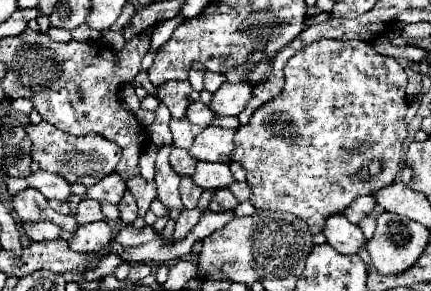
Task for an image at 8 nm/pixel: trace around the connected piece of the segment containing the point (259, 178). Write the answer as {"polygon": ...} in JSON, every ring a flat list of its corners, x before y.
{"polygon":[[330,39,314,41,306,49,298,51,284,65,284,77,286,77,286,85,284,85,282,93,278,97,270,99,268,103,264,103,260,109,256,109,254,115,250,117,250,123,236,131,234,151,230,153,230,161,236,161,244,167,246,183,252,189,250,203,256,209,294,213,296,217,300,217,302,221,308,223,312,233,320,233,324,227,324,221,334,213,342,213,358,195,372,195,374,189,382,189,382,185,390,185,396,181,396,177,400,173,400,165,402,165,402,145,408,137,408,127,404,121,406,109,408,109,408,101,406,101,408,77,406,77,404,67,396,59,376,53,376,49,370,43,364,43,364,41,330,41]]}

